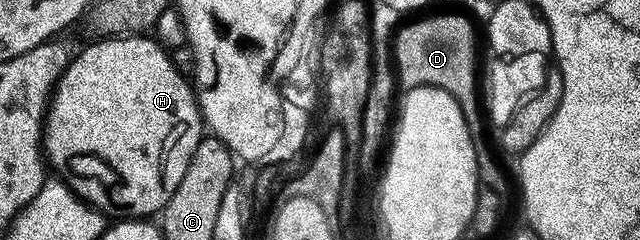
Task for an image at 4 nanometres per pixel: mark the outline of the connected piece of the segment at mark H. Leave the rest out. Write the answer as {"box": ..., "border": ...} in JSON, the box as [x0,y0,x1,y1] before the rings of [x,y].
{"box":[43,35,203,219],"border":[[[128,35],[128,36],[118,36],[118,37],[106,37],[104,39],[94,40],[94,45],[89,45],[81,54],[74,56],[69,62],[69,66],[64,69],[61,73],[61,78],[57,81],[57,85],[53,88],[53,95],[49,98],[49,107],[45,110],[45,127],[43,130],[43,156],[51,166],[52,172],[53,169],[58,178],[64,181],[66,185],[69,186],[69,189],[74,195],[81,198],[82,201],[92,207],[92,209],[99,210],[100,213],[105,214],[106,218],[109,219],[149,219],[154,215],[160,214],[162,209],[167,207],[167,203],[171,199],[171,195],[175,195],[175,187],[179,187],[180,181],[183,179],[183,175],[187,171],[187,163],[191,163],[191,155],[195,155],[195,147],[199,147],[203,136],[203,122],[201,120],[201,110],[197,107],[197,99],[193,91],[192,84],[187,80],[186,74],[185,77],[180,73],[179,70],[173,66],[173,61],[169,58],[169,53],[160,45],[157,41],[152,41],[149,38],[149,35]]]}

